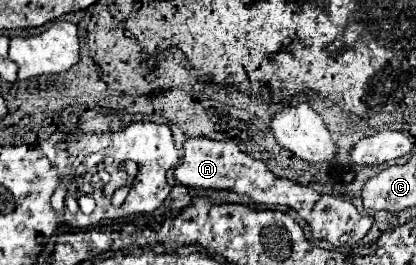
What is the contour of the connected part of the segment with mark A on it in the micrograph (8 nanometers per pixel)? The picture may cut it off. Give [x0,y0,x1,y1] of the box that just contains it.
[174,138,372,248]

